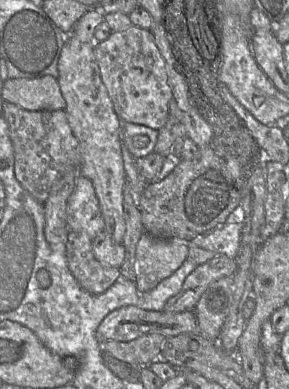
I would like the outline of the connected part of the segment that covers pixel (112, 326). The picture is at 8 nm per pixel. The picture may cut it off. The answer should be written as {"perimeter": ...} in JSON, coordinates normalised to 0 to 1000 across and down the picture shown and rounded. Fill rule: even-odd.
{"perimeter":[[[443,784],[377,805],[336,843],[332,866],[356,884],[370,877],[457,877],[519,856],[606,866],[668,853],[682,853],[682,823],[668,799],[509,799]]]}

